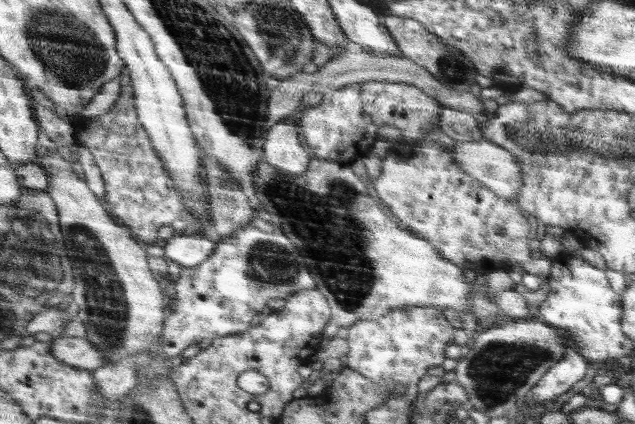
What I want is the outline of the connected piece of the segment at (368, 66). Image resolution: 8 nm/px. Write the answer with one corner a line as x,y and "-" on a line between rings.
350,42
350,46
348,46
346,51
330,59
318,71
314,73
299,72
294,76
285,78
282,82
278,82
278,84
274,84
278,88
272,92
272,100
268,100
268,116
266,117
263,131
267,134
271,126
278,124
283,119
296,116
301,110
301,98
305,94
308,94
308,92
327,93
354,83
362,83
370,80
403,82
416,85
418,88
423,89
428,96
432,96
438,100
444,107
452,107
467,112
479,120
486,118
484,103
478,100
478,97
470,93
469,90
458,92
457,90
448,88
446,85
438,82
426,69
402,55
374,54
365,51
359,44

